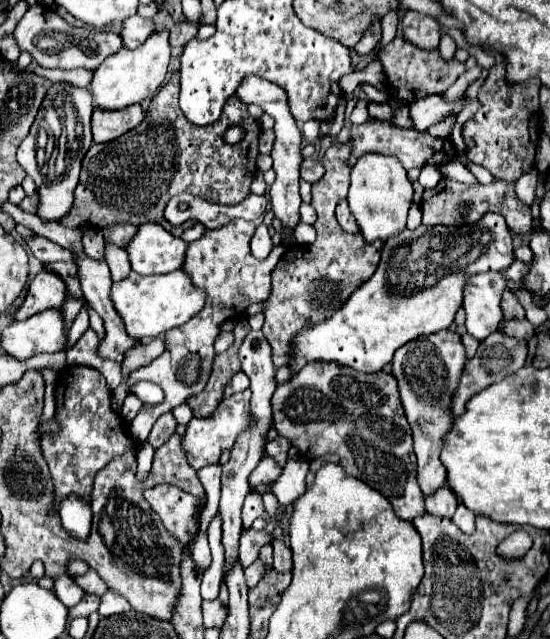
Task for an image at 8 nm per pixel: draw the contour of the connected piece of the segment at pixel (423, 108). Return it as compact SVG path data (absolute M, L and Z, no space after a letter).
M429 95L429 97L423 97L423 99L417 99L415 103L411 103L411 123L413 123L413 129L429 129L431 125L443 121L445 117L449 117L451 113L459 113L461 111L461 105L463 101L459 103L445 103L441 99L441 95Z

